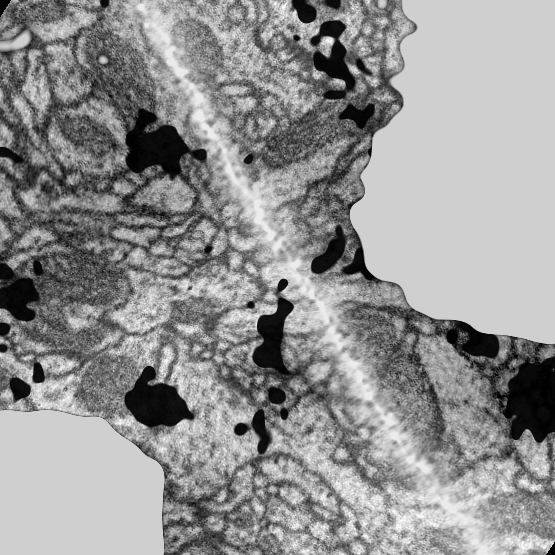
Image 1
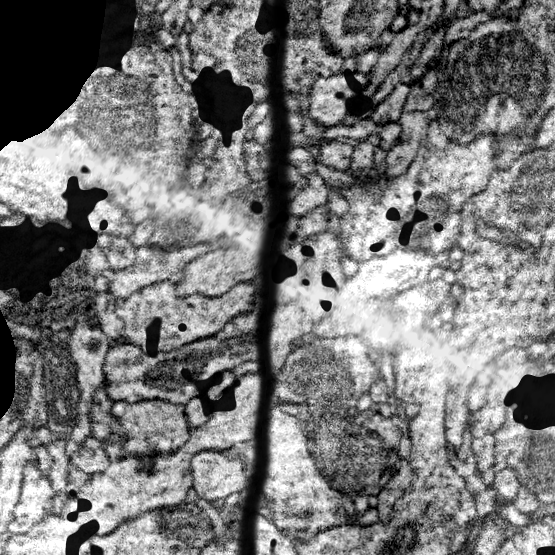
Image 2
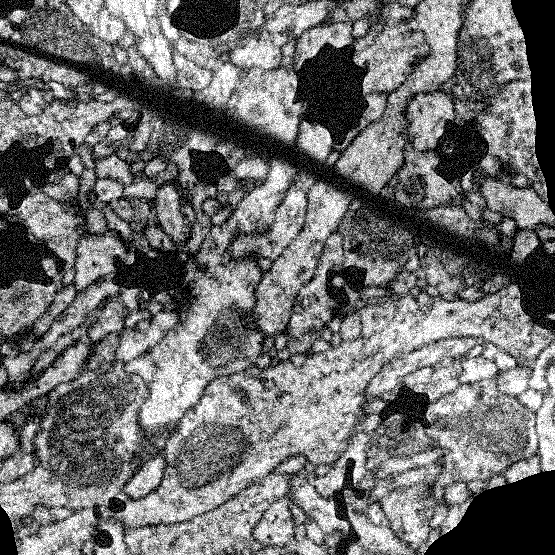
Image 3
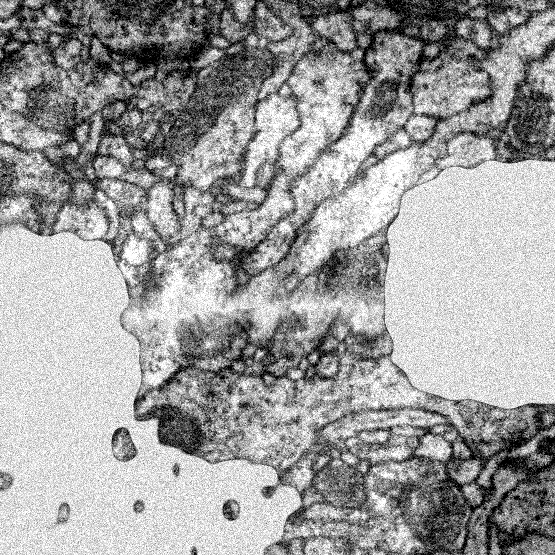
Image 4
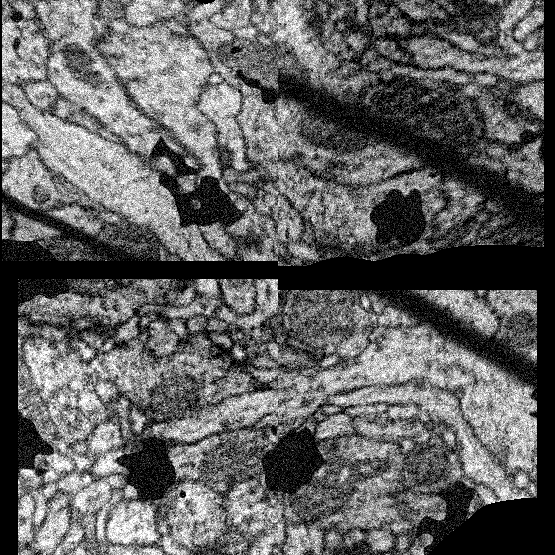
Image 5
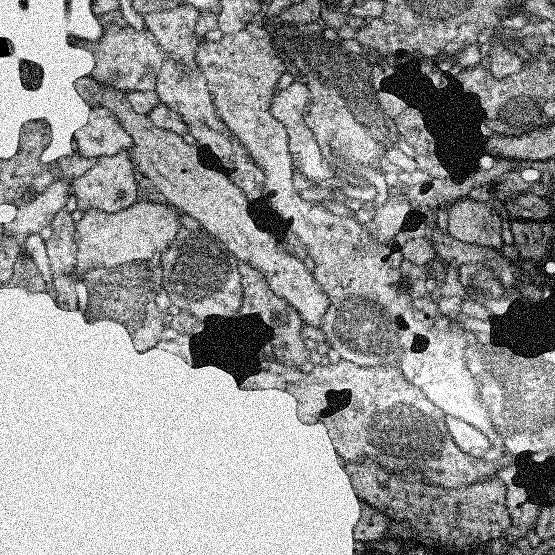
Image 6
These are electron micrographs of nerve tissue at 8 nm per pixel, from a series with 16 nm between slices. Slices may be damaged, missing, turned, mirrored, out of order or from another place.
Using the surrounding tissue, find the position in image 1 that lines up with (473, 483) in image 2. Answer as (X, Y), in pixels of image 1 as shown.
(357, 548)

